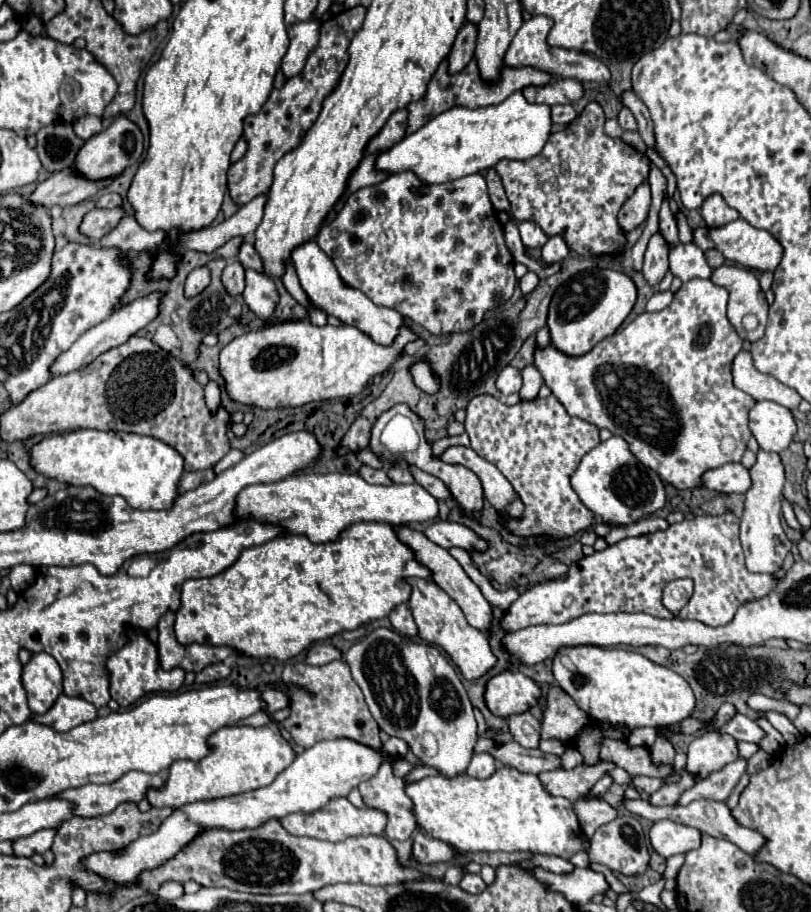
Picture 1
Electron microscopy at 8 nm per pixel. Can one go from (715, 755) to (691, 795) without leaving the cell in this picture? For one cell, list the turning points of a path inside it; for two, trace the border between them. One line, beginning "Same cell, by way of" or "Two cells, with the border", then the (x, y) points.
Two cells, with the border (695, 782), (704, 780), (705, 776), (710, 776), (713, 772), (720, 771), (721, 768), (737, 761), (739, 758)

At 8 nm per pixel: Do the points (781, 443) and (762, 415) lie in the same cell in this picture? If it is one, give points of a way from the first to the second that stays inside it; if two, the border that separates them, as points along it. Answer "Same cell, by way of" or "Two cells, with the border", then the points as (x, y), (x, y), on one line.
Same cell, by way of (769, 430)

